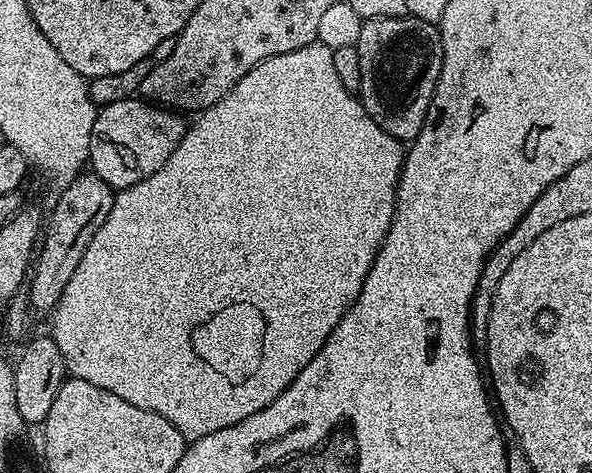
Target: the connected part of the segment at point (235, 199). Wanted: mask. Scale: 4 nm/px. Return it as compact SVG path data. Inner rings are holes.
M315 42L300 50L292 50L288 54L273 56L260 62L252 70L248 70L248 74L244 74L244 78L240 78L240 82L236 82L236 86L232 86L232 90L228 90L228 94L224 94L224 98L220 98L220 102L205 109L195 119L199 120L187 127L184 138L180 138L176 150L172 150L168 162L164 162L164 166L160 170L128 188L121 189L115 195L112 210L109 211L103 225L96 230L95 236L88 242L76 272L69 279L68 284L64 286L64 294L60 294L60 302L53 310L54 329L52 329L52 335L56 346L60 346L60 354L64 354L67 373L73 379L92 382L92 386L100 386L100 390L108 390L108 394L116 394L116 398L124 398L124 402L132 402L132 406L140 406L140 410L152 410L152 414L160 414L160 418L172 422L172 426L176 426L176 430L180 430L180 434L188 442L204 438L224 426L236 426L236 422L244 422L244 418L264 410L264 406L268 406L276 398L280 398L280 394L284 394L284 390L294 381L296 374L300 374L300 370L304 370L304 366L308 366L308 362L312 362L312 358L318 353L320 346L324 346L324 342L328 342L332 330L338 325L342 315L354 305L355 300L362 293L364 280L368 278L368 270L374 264L374 255L380 250L380 246L390 229L390 223L394 220L394 207L398 201L398 179L402 173L402 163L406 161L406 148L403 141L392 138L392 134L388 134L388 130L380 127L368 114L361 99L346 89L344 82L340 82L340 77L336 74L336 66L332 66L334 48L322 43Z

